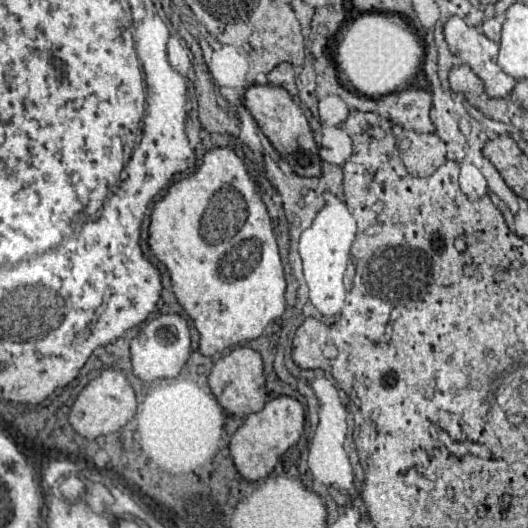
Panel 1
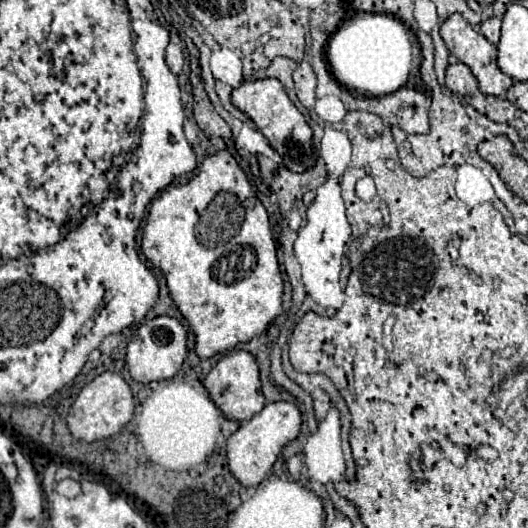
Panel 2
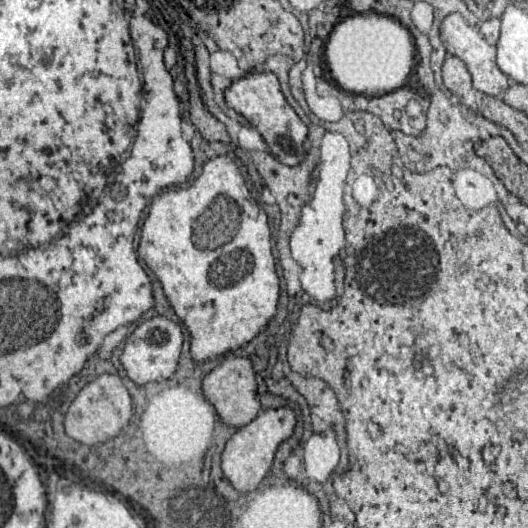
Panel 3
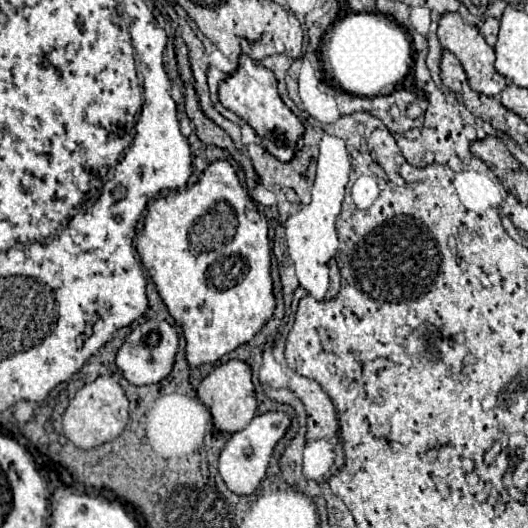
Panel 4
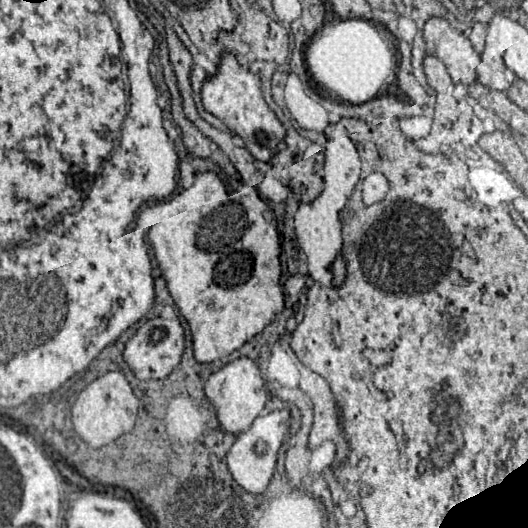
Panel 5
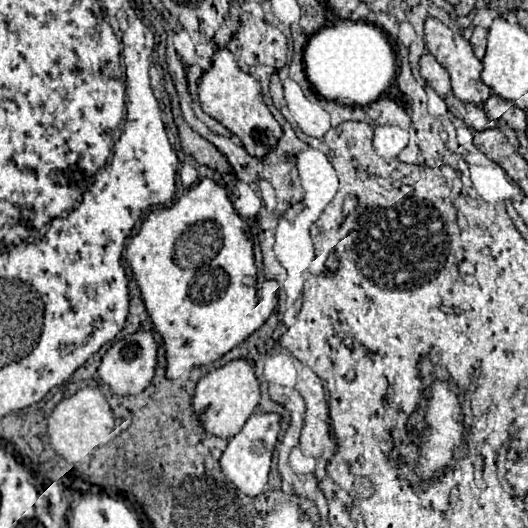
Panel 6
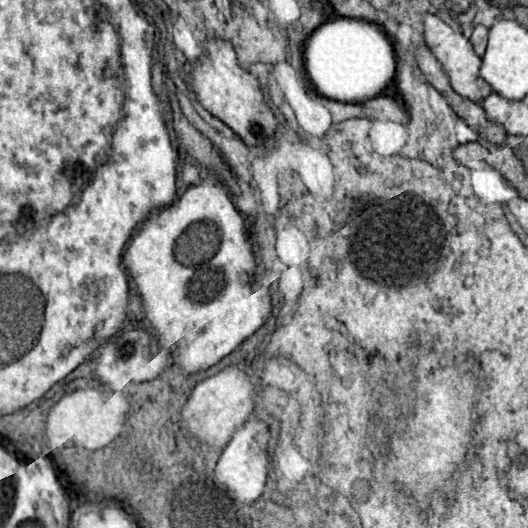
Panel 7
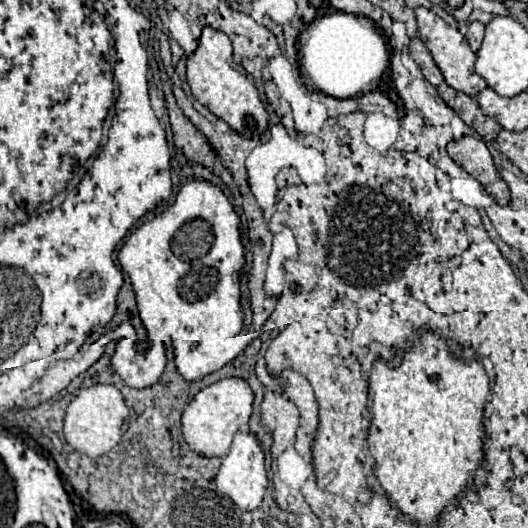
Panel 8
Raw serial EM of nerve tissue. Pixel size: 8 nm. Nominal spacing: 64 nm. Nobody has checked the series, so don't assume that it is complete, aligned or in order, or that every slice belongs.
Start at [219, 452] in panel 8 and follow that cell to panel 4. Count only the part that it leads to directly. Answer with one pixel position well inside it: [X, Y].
[229, 391]

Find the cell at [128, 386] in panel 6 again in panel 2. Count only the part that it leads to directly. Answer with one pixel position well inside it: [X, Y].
[158, 351]

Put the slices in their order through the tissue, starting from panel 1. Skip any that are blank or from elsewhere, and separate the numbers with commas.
1, 2, 3, 4, 5, 6, 7, 8

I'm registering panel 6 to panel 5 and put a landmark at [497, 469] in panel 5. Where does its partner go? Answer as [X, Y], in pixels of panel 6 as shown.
[495, 467]

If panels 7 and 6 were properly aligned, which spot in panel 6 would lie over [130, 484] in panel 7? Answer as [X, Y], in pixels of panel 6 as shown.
[131, 482]

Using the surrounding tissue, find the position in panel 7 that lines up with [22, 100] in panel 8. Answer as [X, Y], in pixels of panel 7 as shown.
[25, 106]

